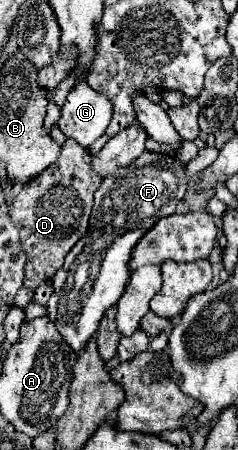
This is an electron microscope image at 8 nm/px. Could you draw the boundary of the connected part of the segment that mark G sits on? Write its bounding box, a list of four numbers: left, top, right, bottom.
[59,81,111,147]

